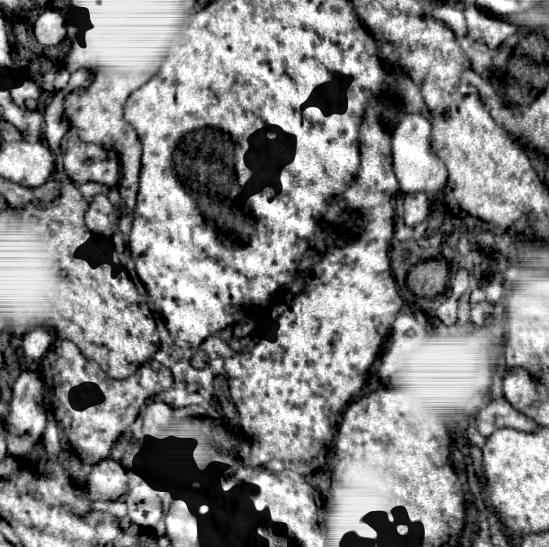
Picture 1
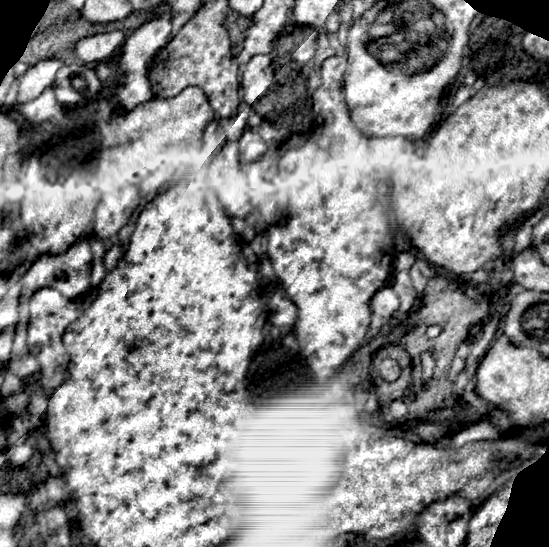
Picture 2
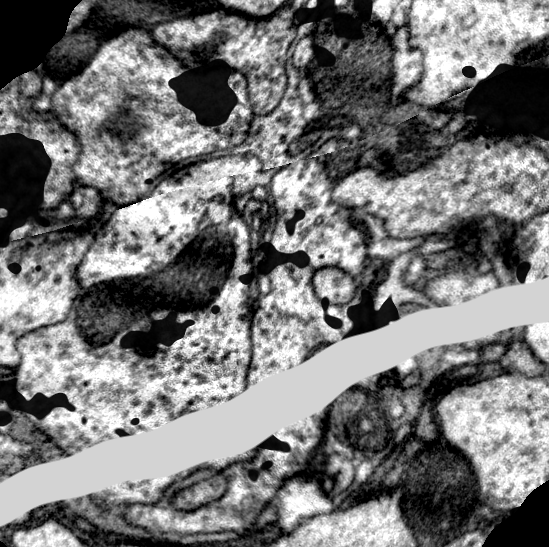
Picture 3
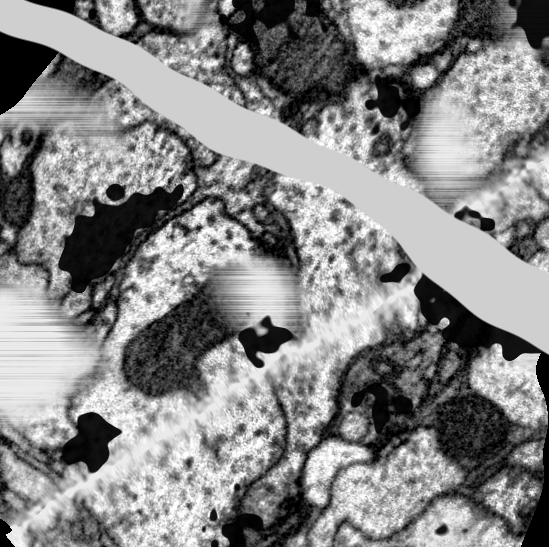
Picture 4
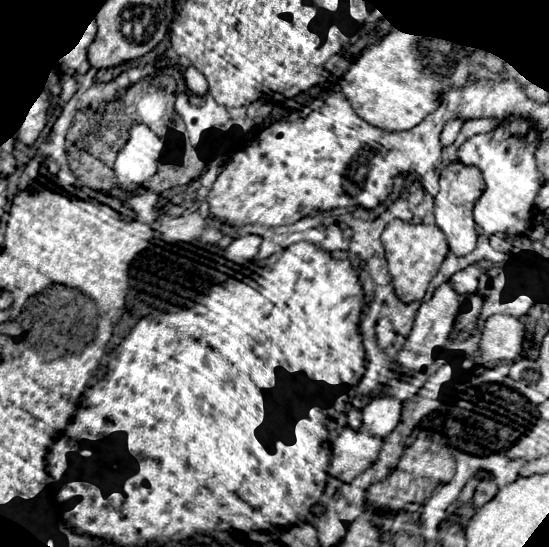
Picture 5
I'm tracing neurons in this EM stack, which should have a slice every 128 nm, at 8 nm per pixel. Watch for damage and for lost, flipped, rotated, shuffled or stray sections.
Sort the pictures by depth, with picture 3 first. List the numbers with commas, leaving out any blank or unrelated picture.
3, 4, 1, 2, 5

